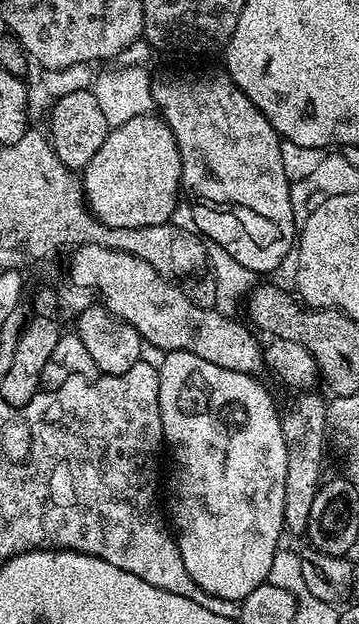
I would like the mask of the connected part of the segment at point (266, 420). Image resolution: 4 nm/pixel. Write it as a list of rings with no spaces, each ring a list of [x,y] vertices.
[[[187,351],[165,353],[162,358],[157,371],[159,415],[163,419],[168,456],[169,453],[173,456],[173,474],[169,477],[173,510],[168,510],[167,517],[175,530],[187,575],[191,575],[203,591],[240,603],[255,587],[268,582],[271,559],[275,559],[282,544],[287,443],[283,439],[281,413],[272,395],[252,373],[215,367],[215,363],[207,363],[207,359],[199,359],[199,355]]]

